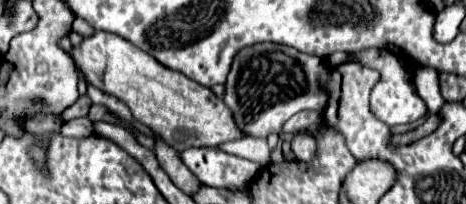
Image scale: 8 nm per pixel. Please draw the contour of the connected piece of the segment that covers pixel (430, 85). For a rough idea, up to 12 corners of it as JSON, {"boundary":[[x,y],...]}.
{"boundary":[[417,68],[415,86],[429,112],[439,114],[447,100],[439,74]]}

